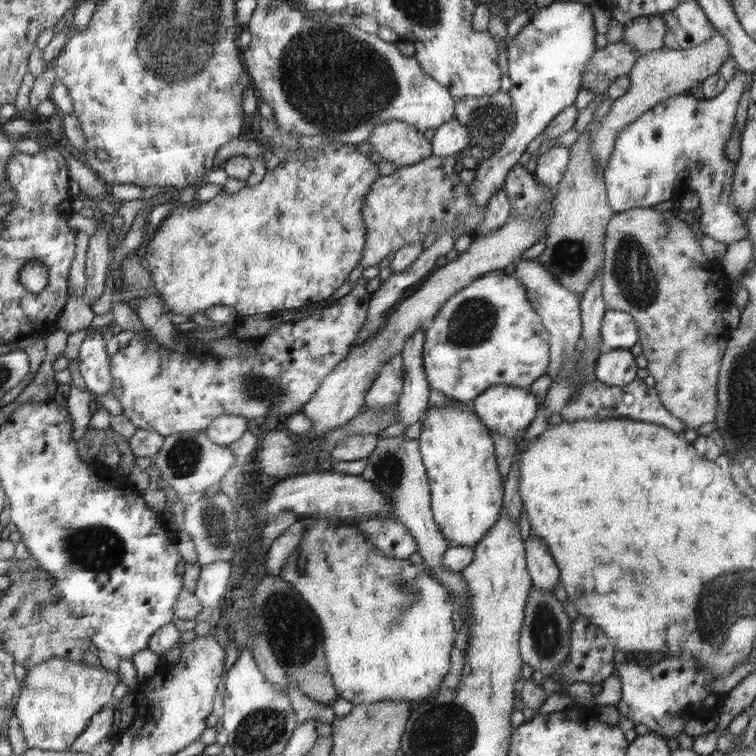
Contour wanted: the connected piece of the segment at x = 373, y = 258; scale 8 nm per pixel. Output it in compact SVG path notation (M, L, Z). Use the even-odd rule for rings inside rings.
M458 154L444 158L432 155L418 164L400 166L391 175L376 178L370 192L366 194L362 209L364 223L367 226L367 246L360 266L377 266L383 258L393 256L404 246L423 241L430 232L436 232L436 236L442 235L446 231L452 231L456 225L462 227L462 234L474 236L478 232L480 223L484 221L486 206L476 206L476 202L472 200L471 188L462 182L460 174L455 170L456 162Z

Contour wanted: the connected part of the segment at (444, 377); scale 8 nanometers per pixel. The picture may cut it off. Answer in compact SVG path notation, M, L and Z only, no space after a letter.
M504 270L487 273L450 297L435 316L424 332L423 366L428 384L451 399L471 403L486 389L501 384L529 388L550 368L551 335L532 306L526 287L514 274L510 276Z

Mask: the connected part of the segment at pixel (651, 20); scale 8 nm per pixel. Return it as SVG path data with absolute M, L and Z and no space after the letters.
M644 16L624 27L622 42L636 49L640 57L664 47L667 34L666 22L663 16Z

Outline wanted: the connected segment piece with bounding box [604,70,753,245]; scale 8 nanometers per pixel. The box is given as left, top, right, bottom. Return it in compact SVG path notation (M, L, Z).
M739 70L736 76L727 82L725 89L712 100L696 100L694 95L686 92L660 102L645 114L640 114L634 122L630 122L631 124L620 134L604 172L608 204L613 207L614 212L639 208L652 209L660 202L674 200L676 194L696 192L700 196L699 208L702 212L696 223L706 236L726 245L739 244L741 240L746 239L746 224L736 211L736 203L731 196L736 164L724 156L724 144L732 136L734 114L738 110L740 96L746 90L746 86L750 87L752 81L752 73Z

